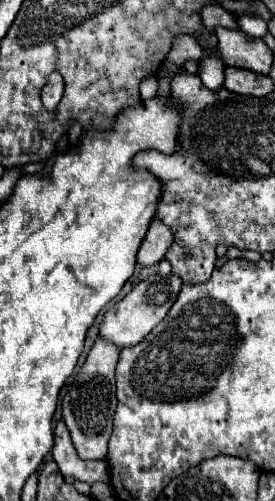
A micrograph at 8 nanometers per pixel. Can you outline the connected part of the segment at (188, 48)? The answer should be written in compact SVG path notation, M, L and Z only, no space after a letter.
M179 34L179 36L175 38L175 44L173 44L173 48L171 48L167 60L171 60L171 62L177 64L177 66L183 66L183 62L185 62L187 58L203 58L203 56L205 56L205 50L195 42L193 36L189 36L189 34Z

